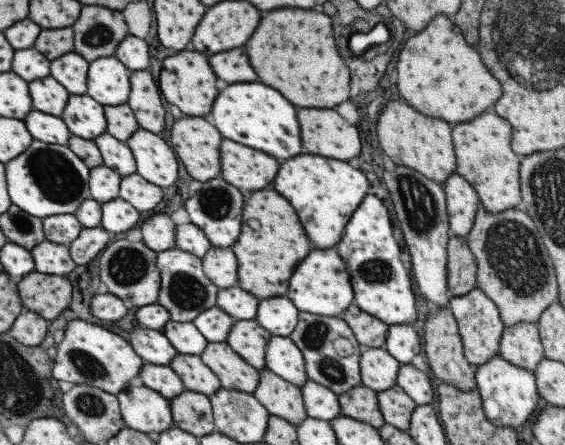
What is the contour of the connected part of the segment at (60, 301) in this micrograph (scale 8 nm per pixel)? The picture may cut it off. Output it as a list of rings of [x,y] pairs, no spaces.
[[[29,273],[17,283],[17,289],[23,307],[51,321],[69,305],[72,287],[65,277]]]

